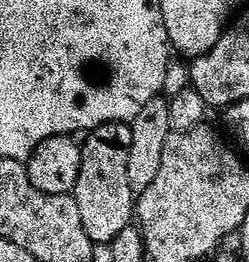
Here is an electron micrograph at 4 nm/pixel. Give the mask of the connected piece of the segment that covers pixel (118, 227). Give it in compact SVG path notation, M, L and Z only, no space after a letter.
M131 123L103 124L93 128L83 137L80 153L82 170L78 174L75 197L78 214L82 214L82 226L95 244L112 244L122 230L133 227L130 180L126 178L128 151L132 141Z

